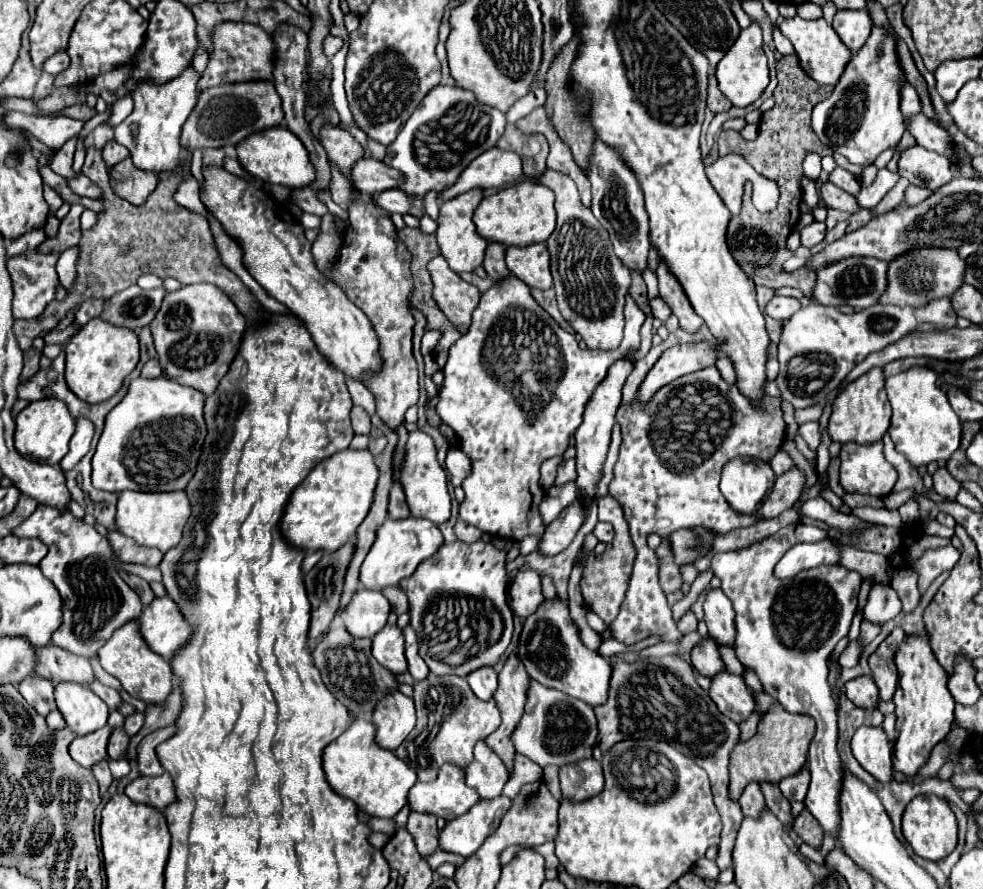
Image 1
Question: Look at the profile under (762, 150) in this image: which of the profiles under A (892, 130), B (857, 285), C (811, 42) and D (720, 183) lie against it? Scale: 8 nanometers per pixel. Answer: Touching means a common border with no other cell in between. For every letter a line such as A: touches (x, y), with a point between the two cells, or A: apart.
A: touches (811, 123)
B: touches (813, 285)
C: touches (808, 74)
D: touches (743, 158)

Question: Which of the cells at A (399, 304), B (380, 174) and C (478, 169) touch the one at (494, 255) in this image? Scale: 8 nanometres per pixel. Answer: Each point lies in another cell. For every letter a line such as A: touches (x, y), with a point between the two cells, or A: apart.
A: apart
B: apart
C: apart

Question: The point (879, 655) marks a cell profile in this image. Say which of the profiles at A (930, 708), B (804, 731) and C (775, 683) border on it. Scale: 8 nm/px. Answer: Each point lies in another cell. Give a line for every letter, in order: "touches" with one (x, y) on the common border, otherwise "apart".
A: touches (896, 666)
B: apart
C: apart

